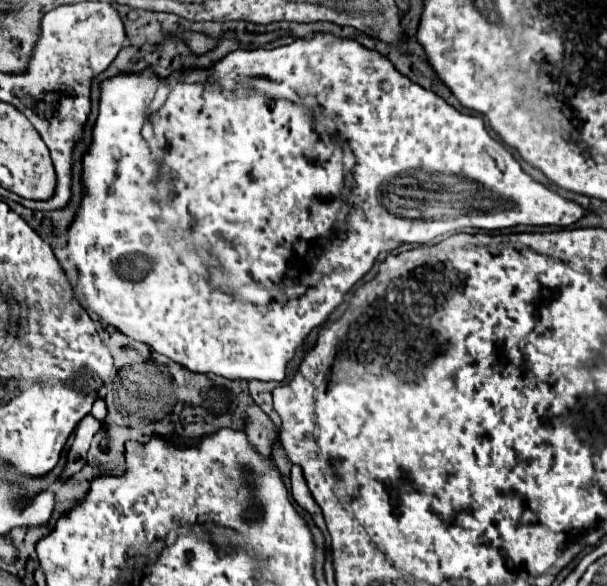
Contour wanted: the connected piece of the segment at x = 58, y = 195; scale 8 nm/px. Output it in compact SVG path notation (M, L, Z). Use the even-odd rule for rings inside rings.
M57 183L57 187L55 187L55 193L53 193L53 197L49 197L49 199L45 199L45 201L31 201L31 199L17 197L17 203L21 203L23 207L29 207L29 209L51 211L51 209L65 207L67 199L69 199L69 183Z

